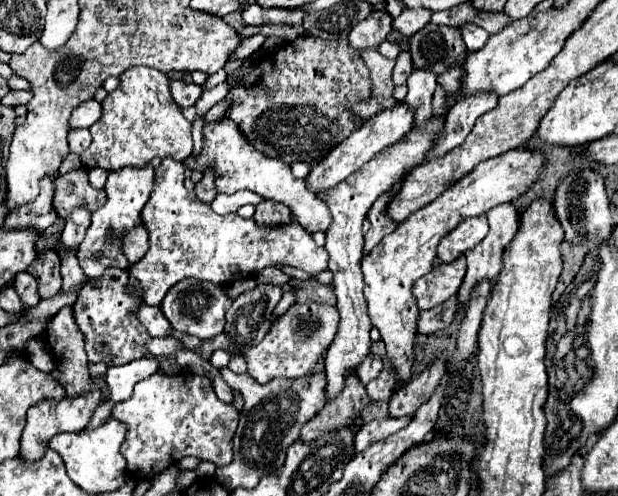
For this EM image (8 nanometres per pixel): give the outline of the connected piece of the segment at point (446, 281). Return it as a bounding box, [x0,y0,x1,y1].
[412,255,466,309]

